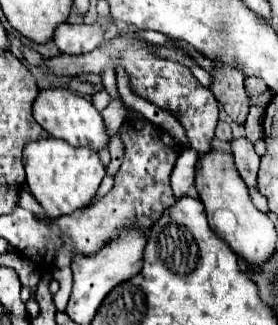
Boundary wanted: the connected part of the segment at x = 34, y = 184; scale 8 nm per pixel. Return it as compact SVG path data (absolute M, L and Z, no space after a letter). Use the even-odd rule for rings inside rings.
M52 137L28 143L24 147L22 161L26 169L26 183L34 199L46 209L48 217L52 219L86 207L88 201L96 195L96 189L100 187L106 175L96 151L92 151L90 147L72 147Z

